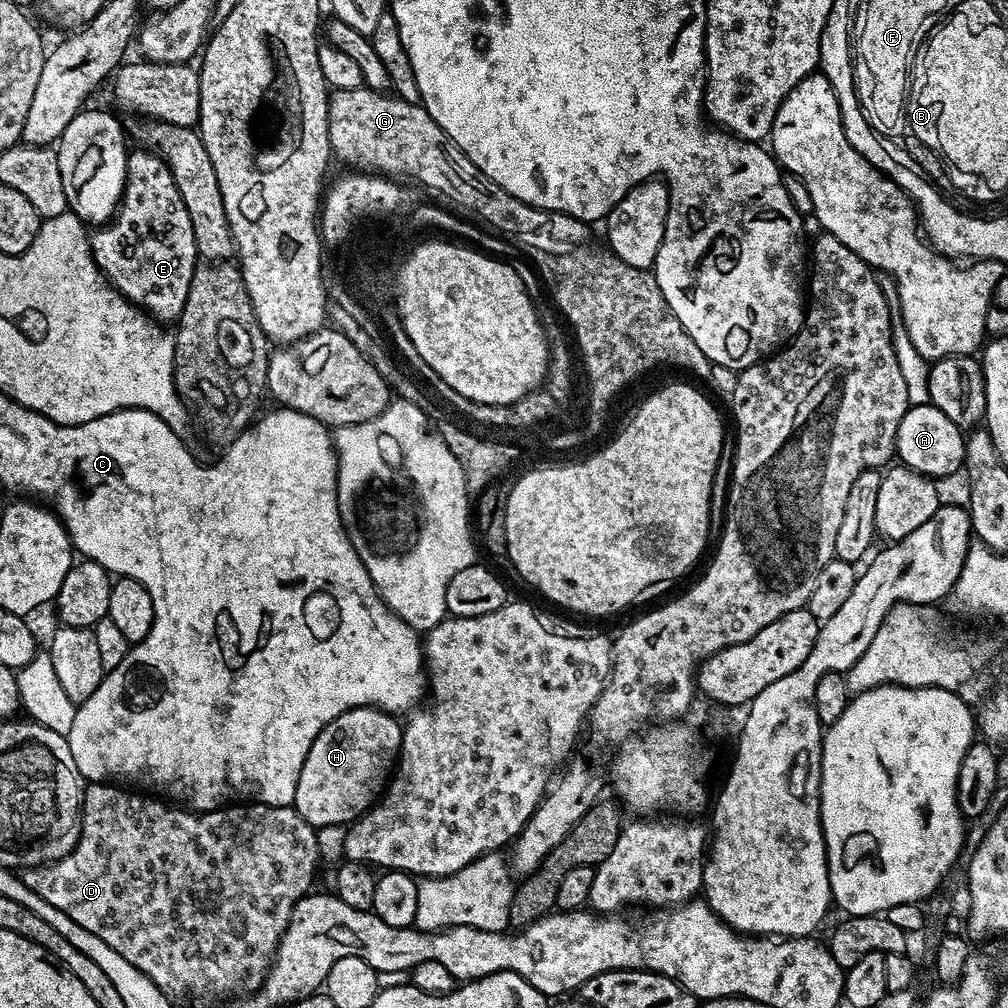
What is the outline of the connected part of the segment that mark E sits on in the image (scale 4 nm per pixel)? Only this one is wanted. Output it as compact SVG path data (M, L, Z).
M136 150L128 153L128 177L116 215L91 233L92 256L100 271L108 277L108 283L117 288L131 304L143 310L157 322L179 321L190 284L198 267L198 253L194 242L194 226L190 223L190 210L174 186L174 174L162 157L151 150Z

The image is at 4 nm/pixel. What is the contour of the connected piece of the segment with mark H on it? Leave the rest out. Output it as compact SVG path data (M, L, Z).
M375 706L351 708L334 718L334 722L327 724L318 734L318 738L314 738L306 754L306 762L302 762L302 774L298 774L294 805L298 815L315 829L335 824L349 825L360 819L379 801L395 769L403 733L401 721L393 713L383 712Z

